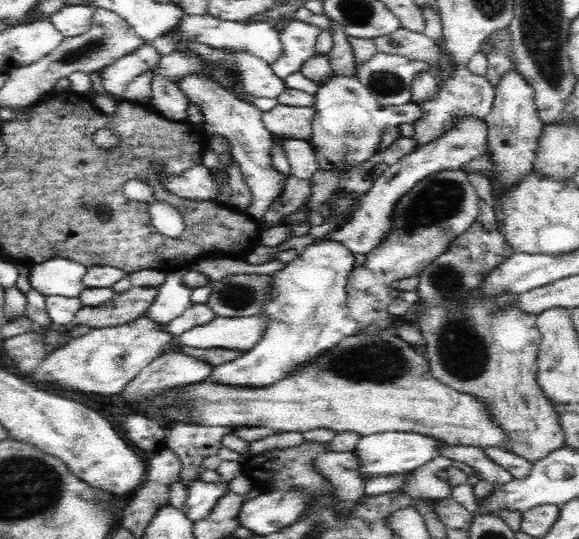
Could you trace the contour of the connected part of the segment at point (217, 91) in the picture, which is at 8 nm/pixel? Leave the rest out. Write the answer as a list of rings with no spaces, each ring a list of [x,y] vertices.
[[[202,74],[186,75],[178,81],[178,88],[183,99],[198,106],[204,114],[204,124],[201,127],[206,137],[222,135],[229,141],[227,150],[238,160],[243,179],[252,191],[252,205],[244,213],[258,222],[264,219],[268,207],[284,193],[288,176],[279,173],[272,164],[271,151],[276,137],[264,126],[263,112],[250,102],[241,101],[231,91],[211,79],[206,79]]]

